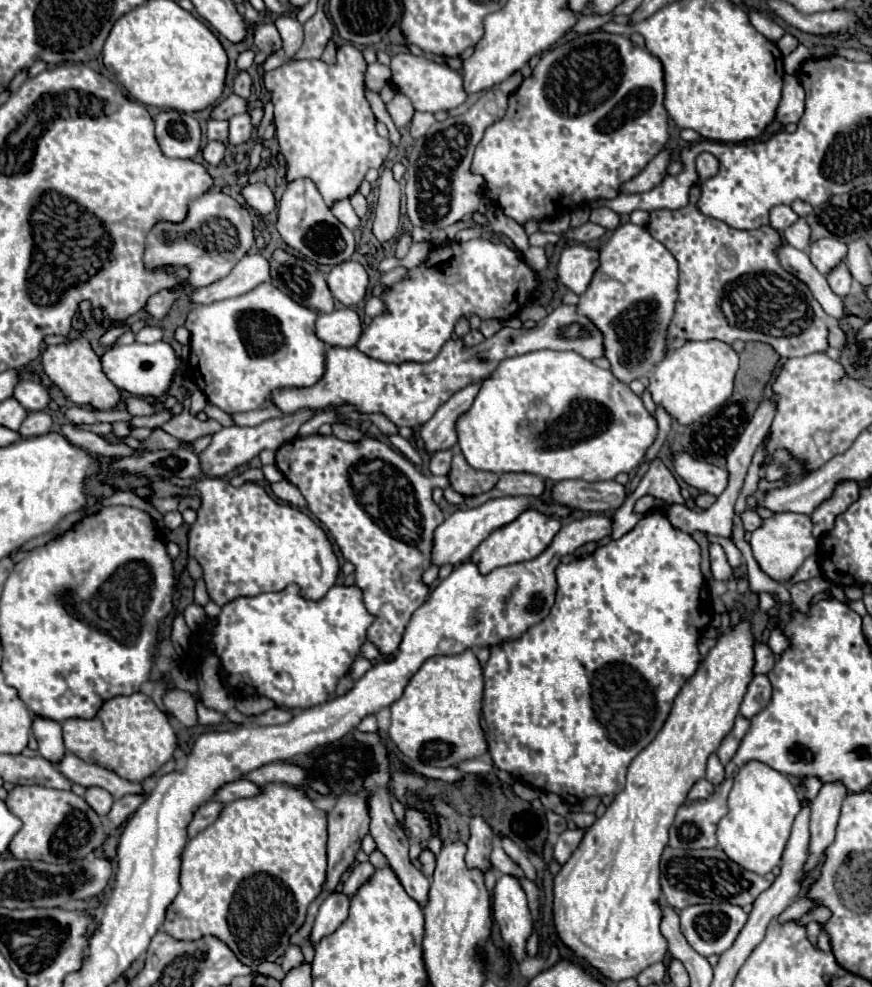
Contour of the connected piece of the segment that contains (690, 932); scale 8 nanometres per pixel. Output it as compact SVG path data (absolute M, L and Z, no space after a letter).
M730 903L690 905L682 911L678 911L678 915L680 915L680 929L682 929L686 941L702 957L722 955L726 949L730 949L730 945L734 945L738 933L742 931L742 925L746 925L746 921L748 921L748 915L744 913L744 909L738 905L730 905Z

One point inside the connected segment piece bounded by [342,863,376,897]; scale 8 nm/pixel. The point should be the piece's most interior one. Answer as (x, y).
(363, 872)

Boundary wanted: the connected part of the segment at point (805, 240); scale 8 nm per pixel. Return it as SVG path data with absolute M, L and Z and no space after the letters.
M798 219L794 225L790 225L786 231L784 231L784 241L800 251L808 251L810 247L810 227L806 223L806 219Z

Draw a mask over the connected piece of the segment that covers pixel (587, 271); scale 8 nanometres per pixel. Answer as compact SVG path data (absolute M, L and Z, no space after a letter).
M568 245L560 255L558 279L570 291L582 295L588 289L596 269L598 269L596 249L590 249L586 245Z

